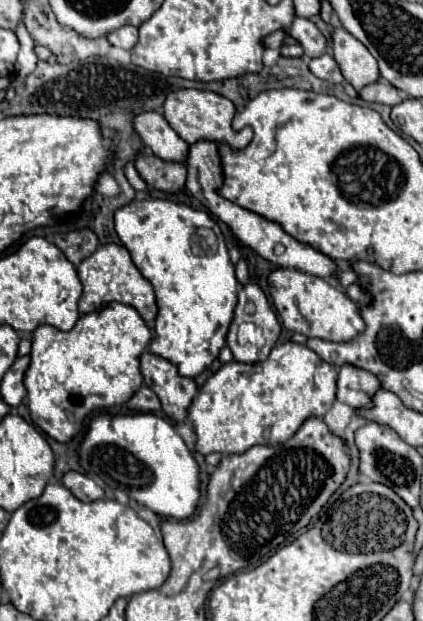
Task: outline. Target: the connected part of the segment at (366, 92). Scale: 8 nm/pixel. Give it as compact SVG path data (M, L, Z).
M375 82L375 84L369 84L365 86L363 90L359 90L359 96L365 100L365 102L379 102L379 104L387 104L387 106L395 106L399 104L403 98L399 96L399 90L393 88L389 82Z

